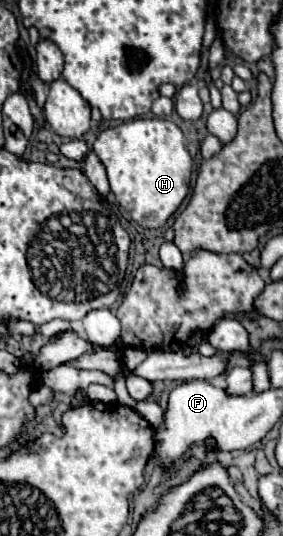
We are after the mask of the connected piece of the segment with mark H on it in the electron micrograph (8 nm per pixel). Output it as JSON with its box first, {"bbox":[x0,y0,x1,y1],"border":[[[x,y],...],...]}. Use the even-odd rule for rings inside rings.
{"bbox":[94,118,192,228],"border":[[[136,118],[128,120],[116,128],[106,128],[100,132],[100,136],[94,142],[94,152],[104,162],[110,188],[118,200],[118,204],[130,212],[132,220],[140,224],[142,228],[160,228],[168,222],[168,218],[178,210],[182,200],[188,196],[190,186],[190,174],[192,174],[192,158],[186,150],[184,134],[182,130],[162,118]]]}

